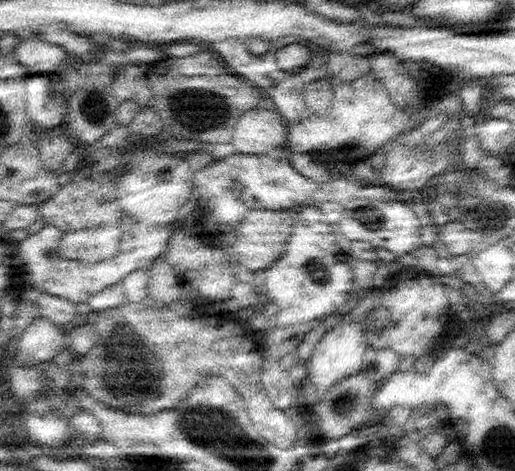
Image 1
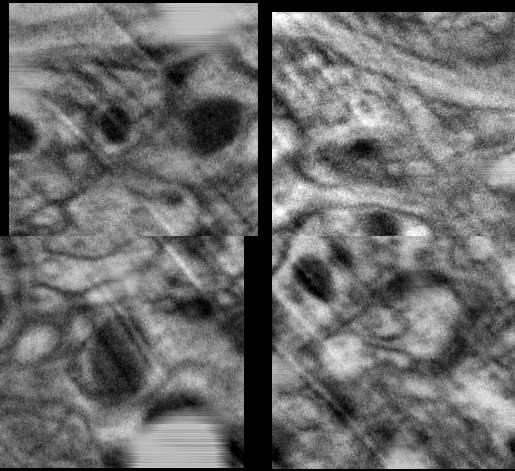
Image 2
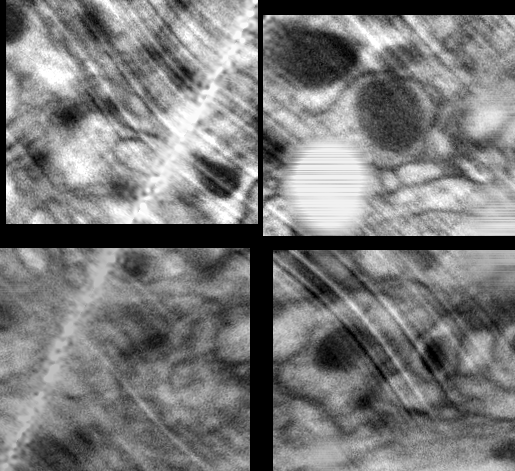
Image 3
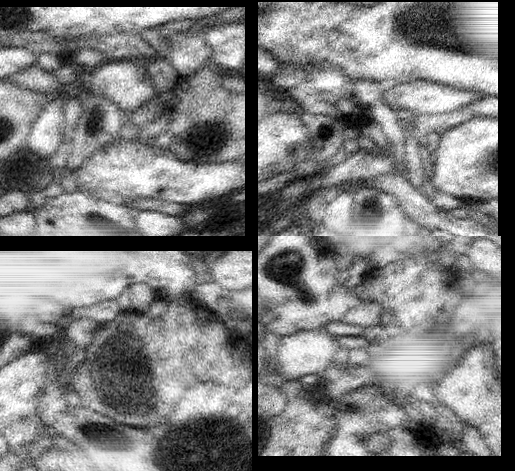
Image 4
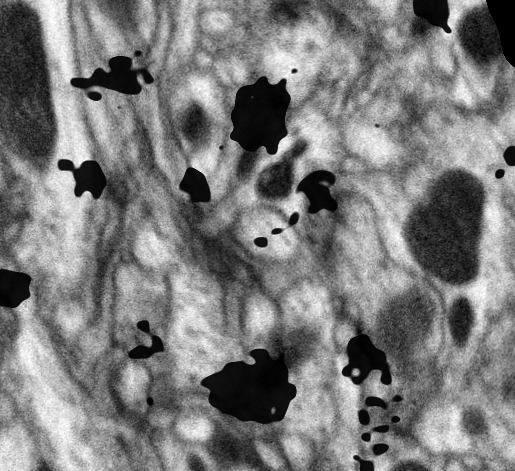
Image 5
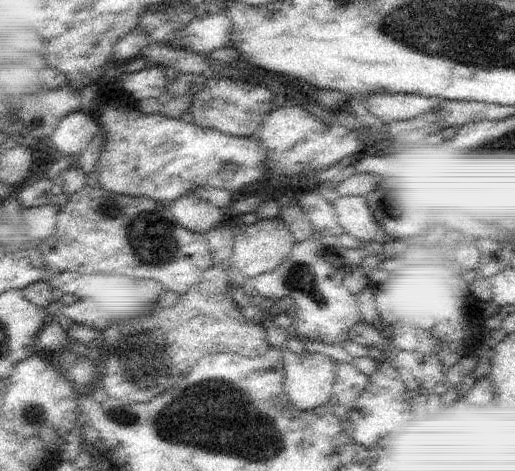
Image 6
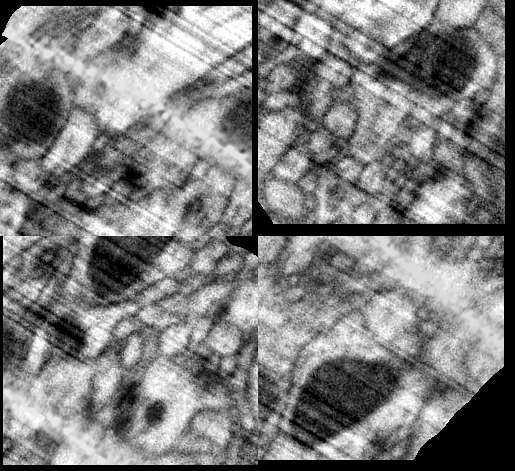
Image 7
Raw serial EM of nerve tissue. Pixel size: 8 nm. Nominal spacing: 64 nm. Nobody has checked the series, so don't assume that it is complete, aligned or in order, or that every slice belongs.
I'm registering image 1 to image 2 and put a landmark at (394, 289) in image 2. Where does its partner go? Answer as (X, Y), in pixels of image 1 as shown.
(390, 281)

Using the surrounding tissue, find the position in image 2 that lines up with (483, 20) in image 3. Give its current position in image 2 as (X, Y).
(20, 449)

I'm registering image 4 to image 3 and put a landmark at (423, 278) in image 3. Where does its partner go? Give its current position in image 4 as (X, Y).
(103, 205)

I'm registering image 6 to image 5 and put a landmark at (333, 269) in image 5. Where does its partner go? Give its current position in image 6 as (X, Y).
(211, 295)

